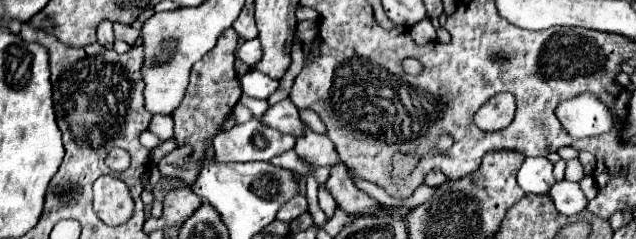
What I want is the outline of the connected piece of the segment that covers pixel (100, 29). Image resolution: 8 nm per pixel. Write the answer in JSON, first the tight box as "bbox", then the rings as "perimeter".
{"bbox":[97,20,113,46],"perimeter":[[[105,20],[105,22],[101,22],[97,26],[97,42],[103,44],[103,46],[109,44],[109,42],[113,42],[113,22]]]}

